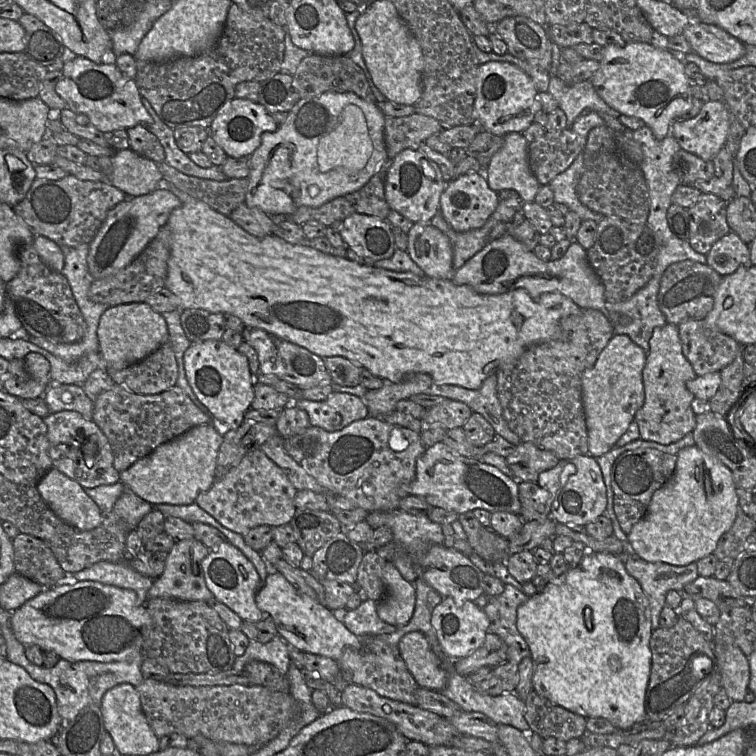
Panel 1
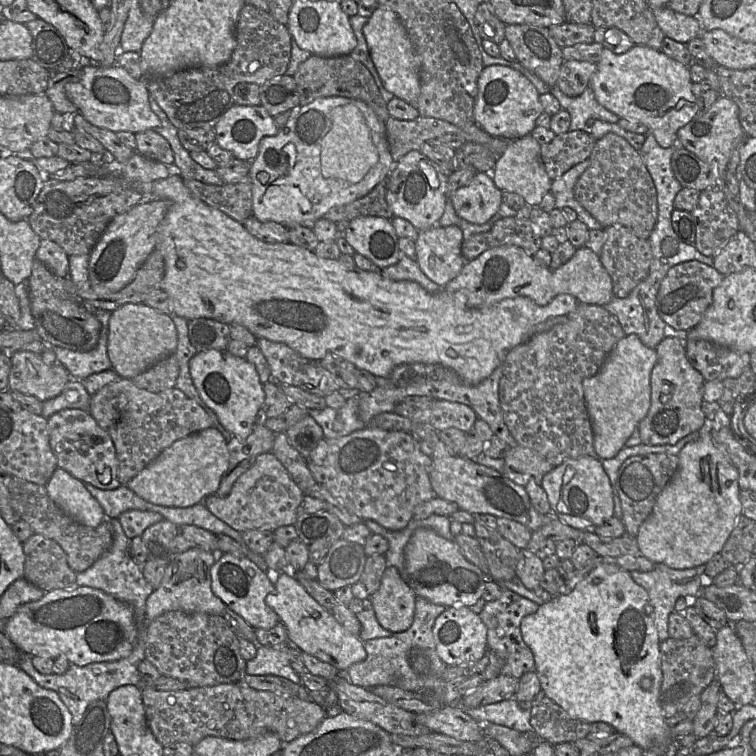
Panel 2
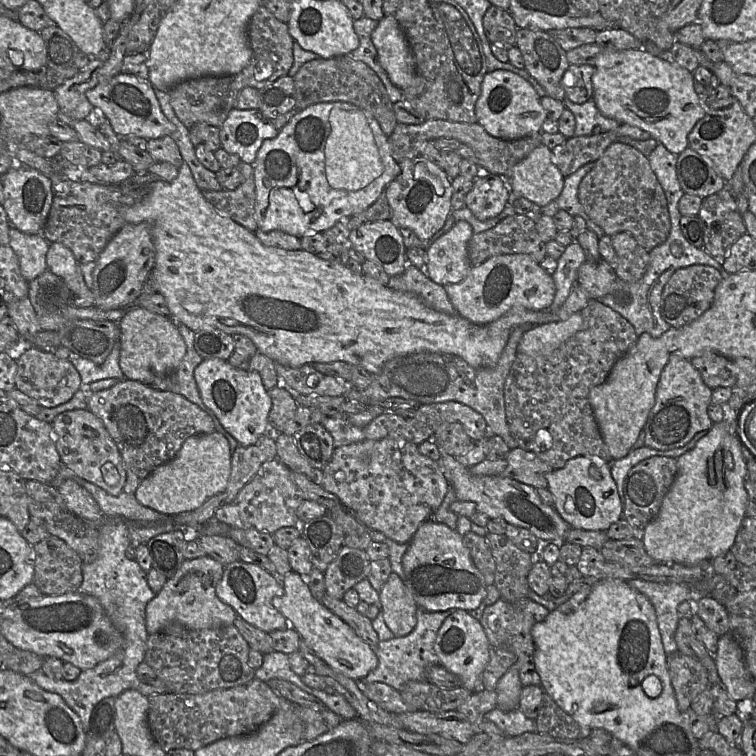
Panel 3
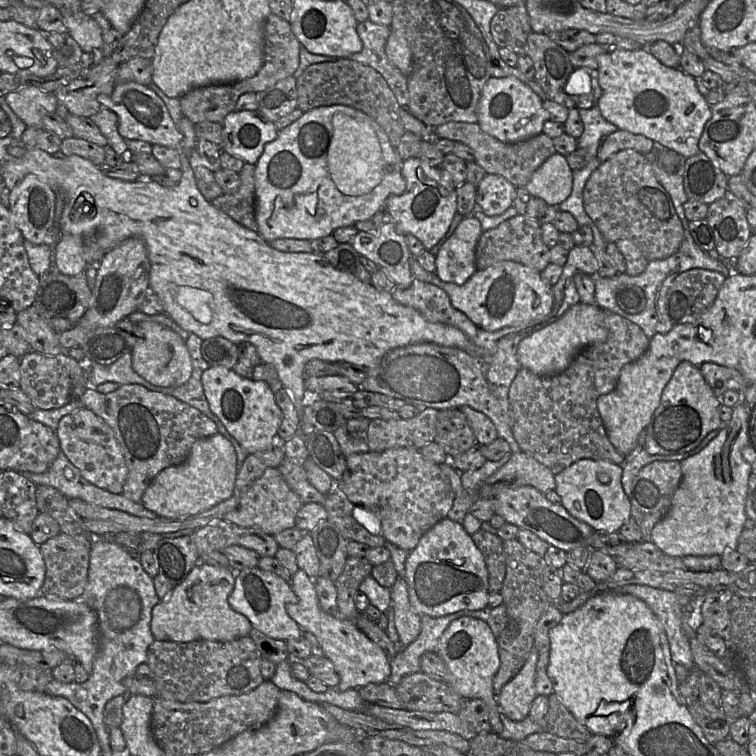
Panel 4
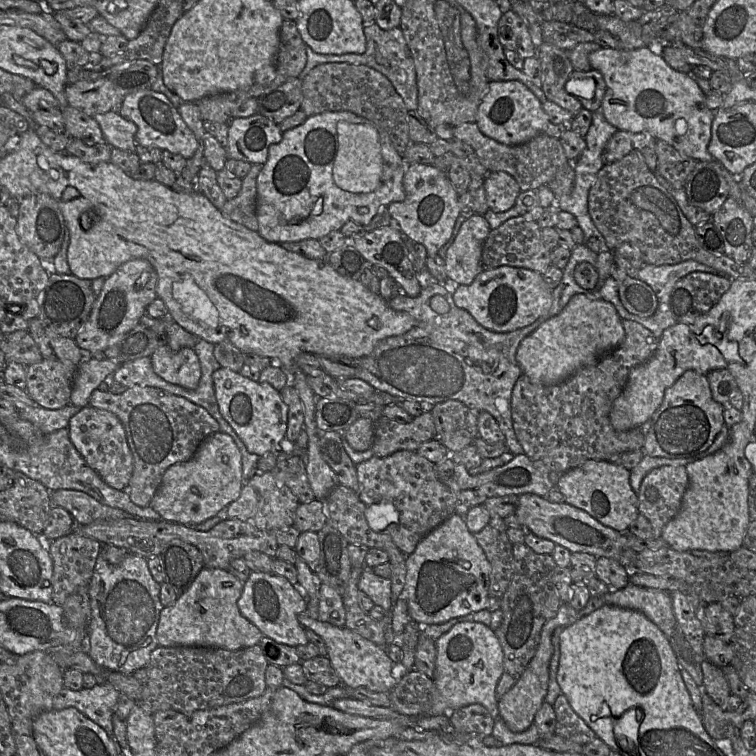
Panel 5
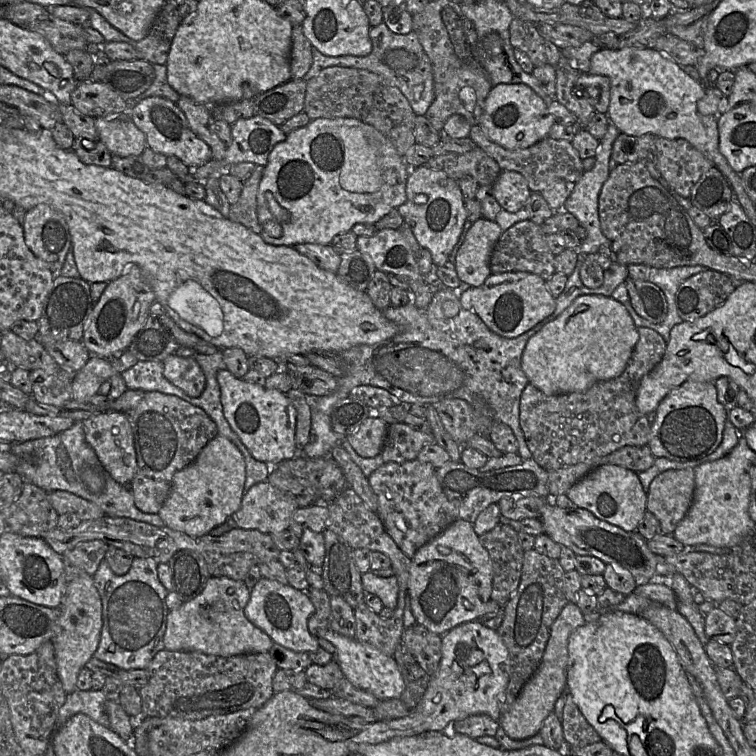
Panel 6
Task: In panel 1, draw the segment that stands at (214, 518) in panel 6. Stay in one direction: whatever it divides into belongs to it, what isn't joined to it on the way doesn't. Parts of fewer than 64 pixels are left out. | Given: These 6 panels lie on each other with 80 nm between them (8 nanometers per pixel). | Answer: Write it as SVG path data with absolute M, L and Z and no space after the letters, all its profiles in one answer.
M209 423L196 426L183 435L158 446L149 455L139 459L120 473L120 481L140 498L151 504L188 505L198 495L210 489L216 479L217 459L223 436Z

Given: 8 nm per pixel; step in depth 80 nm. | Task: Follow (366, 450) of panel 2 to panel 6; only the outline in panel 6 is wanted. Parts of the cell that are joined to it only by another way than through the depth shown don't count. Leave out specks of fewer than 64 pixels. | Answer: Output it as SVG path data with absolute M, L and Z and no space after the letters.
M415 459L386 462L367 477L378 497L378 516L387 533L410 559L422 546L459 519L456 506L444 494L435 470L432 464Z

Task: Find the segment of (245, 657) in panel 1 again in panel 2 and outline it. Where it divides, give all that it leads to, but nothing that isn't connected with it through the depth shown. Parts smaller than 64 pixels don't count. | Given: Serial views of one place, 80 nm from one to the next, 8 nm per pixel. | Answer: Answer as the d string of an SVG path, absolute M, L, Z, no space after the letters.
M289 644L279 647L258 645L255 658L246 663L246 673L249 675L281 676L299 684L307 692L310 692L310 689L302 683L300 675L291 667L289 651Z

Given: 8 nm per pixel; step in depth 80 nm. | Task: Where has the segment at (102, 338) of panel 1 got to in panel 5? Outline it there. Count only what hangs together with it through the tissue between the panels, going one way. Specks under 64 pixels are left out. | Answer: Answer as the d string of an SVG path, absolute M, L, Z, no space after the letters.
M163 342L151 355L155 373L168 383L194 390L201 379L199 359L192 348L173 351Z

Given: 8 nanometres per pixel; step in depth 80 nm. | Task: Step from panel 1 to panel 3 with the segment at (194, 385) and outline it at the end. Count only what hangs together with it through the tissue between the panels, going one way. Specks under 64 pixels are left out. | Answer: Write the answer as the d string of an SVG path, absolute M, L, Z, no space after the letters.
M204 359L195 368L194 378L203 403L240 445L253 445L261 436L269 433L272 402L259 372L238 369L221 359Z

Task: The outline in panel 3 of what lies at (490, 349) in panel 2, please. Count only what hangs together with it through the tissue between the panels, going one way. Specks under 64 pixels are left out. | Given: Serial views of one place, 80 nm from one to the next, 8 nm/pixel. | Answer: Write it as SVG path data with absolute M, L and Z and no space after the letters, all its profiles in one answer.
M184 161L182 166L179 168L178 176L174 181L166 182L160 180L151 183L150 186L145 189L142 198L125 210L123 218L124 225L147 222L152 226L156 247L155 263L152 270L154 291L160 292L165 297L169 307L170 316L177 323L186 325L192 331L219 329L231 335L245 335L255 343L258 352L261 352L275 363L280 363L289 367L300 367L306 364L319 362L344 361L354 366L362 367L371 374L379 374L387 361L399 356L417 353L443 353L458 356L475 368L490 368L497 364L508 341L509 335L515 327L523 324L541 325L548 322L566 320L573 313L580 312L591 300L579 286L575 286L563 305L556 311L532 311L525 308L512 308L508 313L496 321L486 325L474 324L460 315L447 315L441 313L427 306L415 295L392 290L388 286L382 285L365 274L355 274L343 265L321 259L317 255L305 250L286 250L279 247L265 246L253 232L220 213L206 201L202 191L194 181L189 166Z

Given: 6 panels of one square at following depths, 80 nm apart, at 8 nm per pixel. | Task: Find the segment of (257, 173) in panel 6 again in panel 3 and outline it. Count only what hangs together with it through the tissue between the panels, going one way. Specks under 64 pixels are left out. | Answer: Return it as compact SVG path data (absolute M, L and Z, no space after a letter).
M241 162L240 171L242 181L235 190L202 191L202 194L216 210L254 233L258 226L253 165Z

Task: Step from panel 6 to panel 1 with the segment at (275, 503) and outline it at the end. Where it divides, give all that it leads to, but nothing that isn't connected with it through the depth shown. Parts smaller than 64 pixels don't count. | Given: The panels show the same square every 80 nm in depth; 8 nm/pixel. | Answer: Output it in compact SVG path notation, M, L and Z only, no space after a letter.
M256 449L248 452L237 466L227 470L222 477L217 478L216 471L214 483L210 489L198 495L195 503L222 526L244 536L249 530L258 526L279 527L290 524L296 511L295 497L297 491L285 473L264 452Z

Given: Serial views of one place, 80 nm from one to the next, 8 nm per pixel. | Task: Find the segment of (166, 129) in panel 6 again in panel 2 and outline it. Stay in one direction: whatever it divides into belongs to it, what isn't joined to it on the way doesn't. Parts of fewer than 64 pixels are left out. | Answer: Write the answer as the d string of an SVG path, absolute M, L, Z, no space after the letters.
M118 65L85 66L80 69L75 80L66 84L65 91L69 100L77 107L78 113L97 127L112 132L139 133L160 126L159 118L150 107L150 94L144 80L134 79Z

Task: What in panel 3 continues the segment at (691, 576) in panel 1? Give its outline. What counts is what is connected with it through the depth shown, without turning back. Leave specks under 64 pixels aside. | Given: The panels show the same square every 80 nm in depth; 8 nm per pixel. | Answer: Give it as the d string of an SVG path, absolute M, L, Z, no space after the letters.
M642 579L628 581L645 595L654 607L661 642L667 655L678 651L675 631L680 618L678 605L683 601L700 600L705 594L698 588L676 583L658 583Z

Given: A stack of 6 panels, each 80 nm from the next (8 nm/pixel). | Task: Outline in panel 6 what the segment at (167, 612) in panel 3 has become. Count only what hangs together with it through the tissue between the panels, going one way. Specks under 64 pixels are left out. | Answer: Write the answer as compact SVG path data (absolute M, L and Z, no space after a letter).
M211 576L201 594L190 601L184 602L179 608L169 611L163 638L165 649L201 652L222 657L268 652L274 642L265 632L249 621L244 613L250 596L251 589L245 585L244 581Z

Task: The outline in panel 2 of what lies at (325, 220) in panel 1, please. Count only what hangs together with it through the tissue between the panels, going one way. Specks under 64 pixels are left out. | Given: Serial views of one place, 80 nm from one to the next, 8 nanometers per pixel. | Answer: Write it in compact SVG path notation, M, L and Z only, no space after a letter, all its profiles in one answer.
M387 179L369 194L351 203L332 207L324 216L332 222L349 222L357 217L373 216L391 220L394 215L387 203Z

